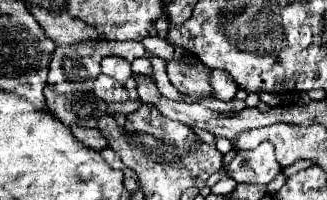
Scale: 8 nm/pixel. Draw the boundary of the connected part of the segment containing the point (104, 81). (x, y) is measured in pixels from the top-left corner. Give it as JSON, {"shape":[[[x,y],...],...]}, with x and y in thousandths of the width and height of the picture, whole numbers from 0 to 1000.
{"shape":[[[300,370],[294,380],[281,470],[300,480],[300,490],[312,490],[318,510],[385,510],[391,500],[385,440],[367,410],[355,410],[349,390],[324,380],[324,370]]]}

